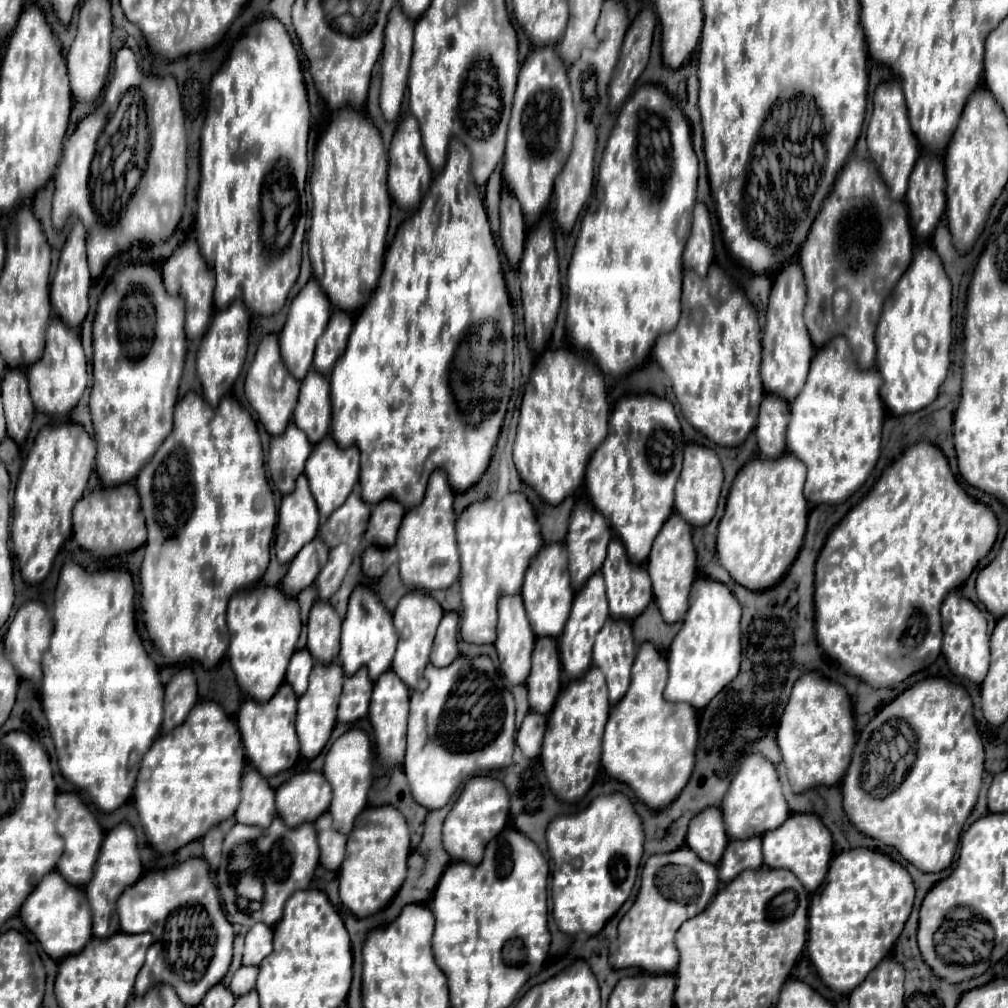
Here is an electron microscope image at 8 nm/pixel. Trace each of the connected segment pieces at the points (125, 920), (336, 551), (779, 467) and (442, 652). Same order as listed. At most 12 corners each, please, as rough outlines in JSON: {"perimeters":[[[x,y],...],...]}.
{"perimeters":[[[209,865],[145,873],[121,931],[153,933],[135,995],[165,981],[193,1007],[235,933]],[[345,543],[329,551],[317,575],[317,597],[323,601],[345,579],[351,553]],[[755,457],[733,479],[717,557],[775,585],[805,527],[805,463]],[[447,611],[433,643],[431,663],[459,655],[459,613]]]}

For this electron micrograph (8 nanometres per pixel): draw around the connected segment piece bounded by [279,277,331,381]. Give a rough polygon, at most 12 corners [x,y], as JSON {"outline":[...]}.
{"outline":[[311,277],[291,301],[279,335],[281,357],[299,381],[331,305]]}

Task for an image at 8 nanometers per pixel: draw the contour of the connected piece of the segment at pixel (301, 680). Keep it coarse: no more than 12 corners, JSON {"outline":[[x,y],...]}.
{"outline":[[309,649],[293,653],[287,681],[297,695],[307,689],[313,657]]}

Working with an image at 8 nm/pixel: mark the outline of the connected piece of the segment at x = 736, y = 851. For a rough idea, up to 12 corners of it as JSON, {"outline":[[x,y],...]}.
{"outline":[[761,837],[729,841],[721,861],[721,881],[763,865]]}

